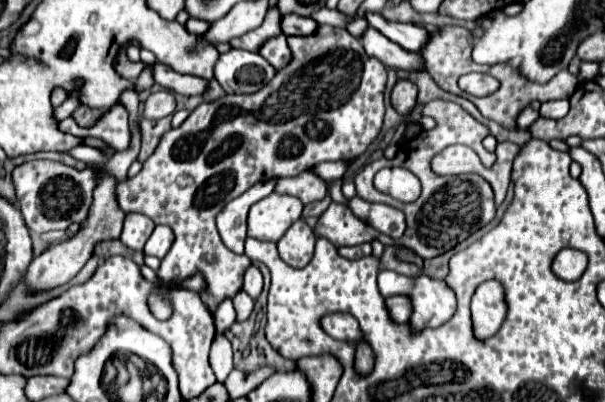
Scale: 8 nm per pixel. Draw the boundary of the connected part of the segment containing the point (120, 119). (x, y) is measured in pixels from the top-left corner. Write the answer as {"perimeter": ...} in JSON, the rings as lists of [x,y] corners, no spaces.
{"perimeter":[[[121,102],[109,108],[93,128],[79,128],[73,118],[65,118],[57,124],[57,128],[65,134],[73,136],[95,136],[109,142],[115,150],[125,150],[129,146],[129,124],[127,124],[127,110]]]}

